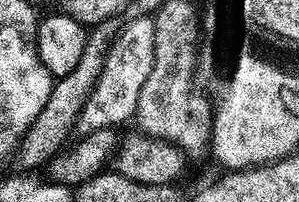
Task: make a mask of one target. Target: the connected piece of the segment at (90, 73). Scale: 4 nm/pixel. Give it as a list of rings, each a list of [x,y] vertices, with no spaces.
[[[110,17],[93,25],[87,31],[86,45],[83,47],[78,66],[74,66],[74,70],[70,70],[53,83],[50,98],[46,98],[46,106],[42,106],[42,114],[38,114],[38,118],[34,118],[32,125],[24,131],[24,135],[20,138],[18,156],[20,152],[20,164],[24,167],[21,169],[43,169],[48,161],[69,143],[68,135],[71,134],[76,119],[78,122],[83,117],[84,107],[99,82],[104,60],[107,58],[112,41],[116,39],[121,28],[117,17]]]

